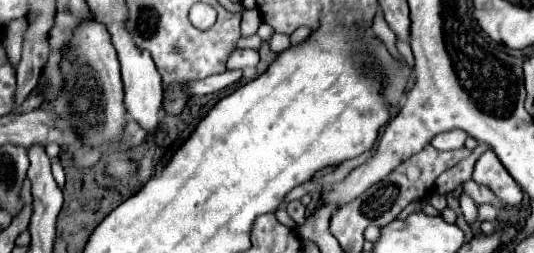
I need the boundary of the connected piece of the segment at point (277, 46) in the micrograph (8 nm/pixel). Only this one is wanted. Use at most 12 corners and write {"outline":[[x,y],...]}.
{"outline":[[274,33],[268,39],[272,51],[282,53],[290,47],[290,37]]}

